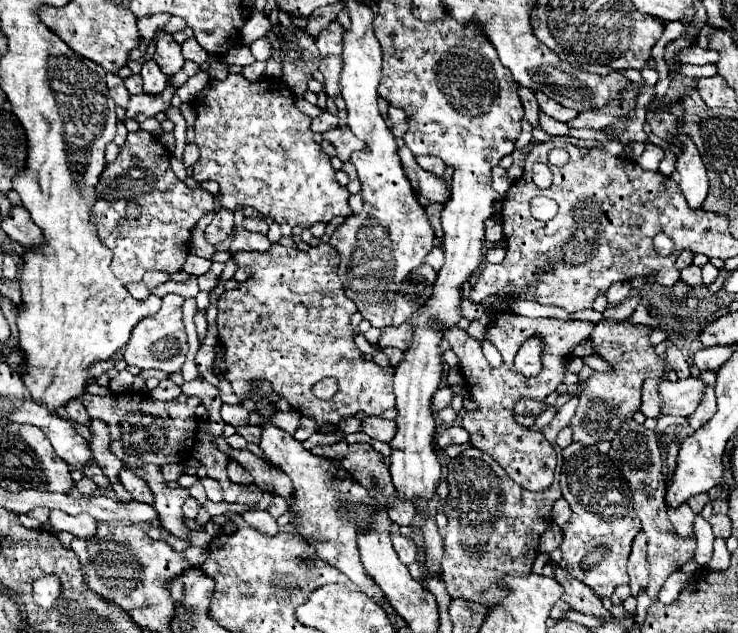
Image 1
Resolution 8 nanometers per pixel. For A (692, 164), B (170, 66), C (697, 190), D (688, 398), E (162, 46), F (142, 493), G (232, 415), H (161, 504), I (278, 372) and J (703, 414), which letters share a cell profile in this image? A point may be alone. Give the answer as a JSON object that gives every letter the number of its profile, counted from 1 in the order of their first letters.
{"A":1,"B":2,"C":1,"D":3,"E":2,"F":4,"G":5,"H":6,"I":7,"J":8}

